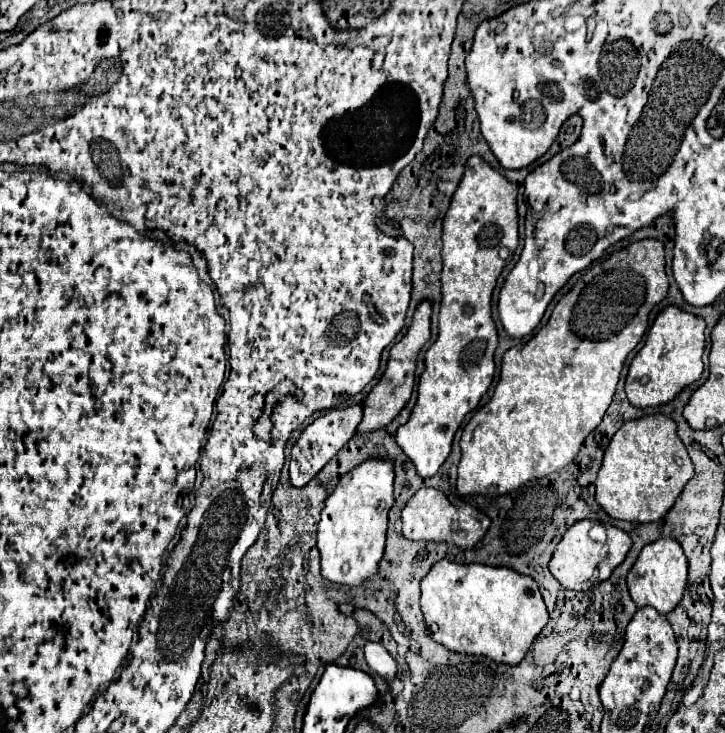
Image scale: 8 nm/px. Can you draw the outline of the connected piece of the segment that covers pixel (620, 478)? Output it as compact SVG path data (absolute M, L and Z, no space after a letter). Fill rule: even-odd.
M660 413L644 415L624 423L608 443L596 479L596 503L614 519L652 523L670 511L692 475L694 467L676 433L676 423Z

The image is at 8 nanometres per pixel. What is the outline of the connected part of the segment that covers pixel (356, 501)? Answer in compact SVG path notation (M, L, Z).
M368 459L348 471L336 485L334 493L326 499L326 507L322 509L322 519L318 523L318 551L322 577L326 581L358 587L366 579L378 575L386 541L388 509L394 503L392 483L392 463L382 459Z

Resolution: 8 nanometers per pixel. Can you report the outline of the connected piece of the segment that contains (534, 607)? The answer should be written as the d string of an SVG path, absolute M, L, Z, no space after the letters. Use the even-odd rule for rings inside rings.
M448 559L438 561L430 573L422 579L422 599L420 607L424 613L426 627L436 639L436 643L448 647L450 651L464 655L484 655L494 663L520 663L530 651L534 639L548 623L548 611L532 577L524 577L508 567L490 565L458 565Z

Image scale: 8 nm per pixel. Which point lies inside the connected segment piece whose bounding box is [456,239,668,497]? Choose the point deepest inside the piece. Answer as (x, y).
(553, 390)

